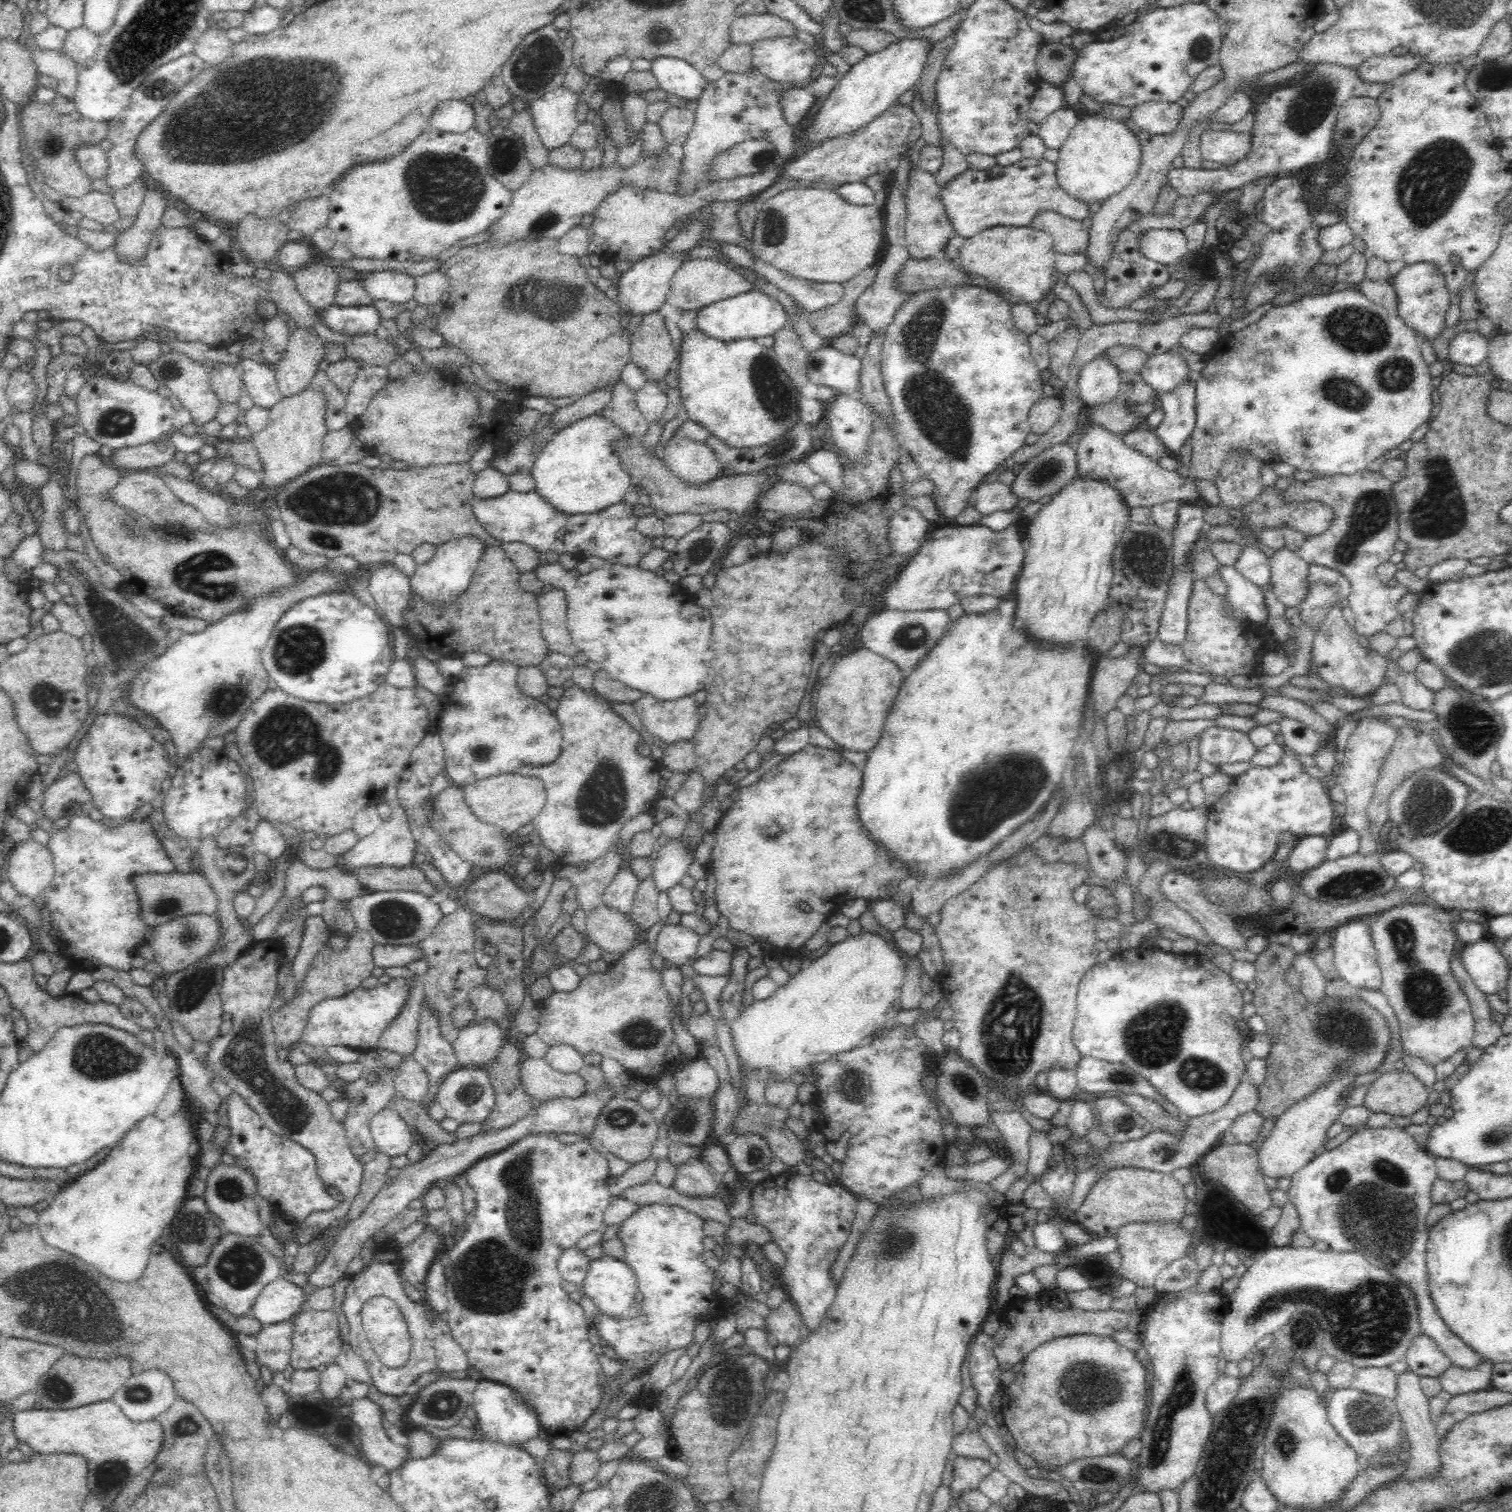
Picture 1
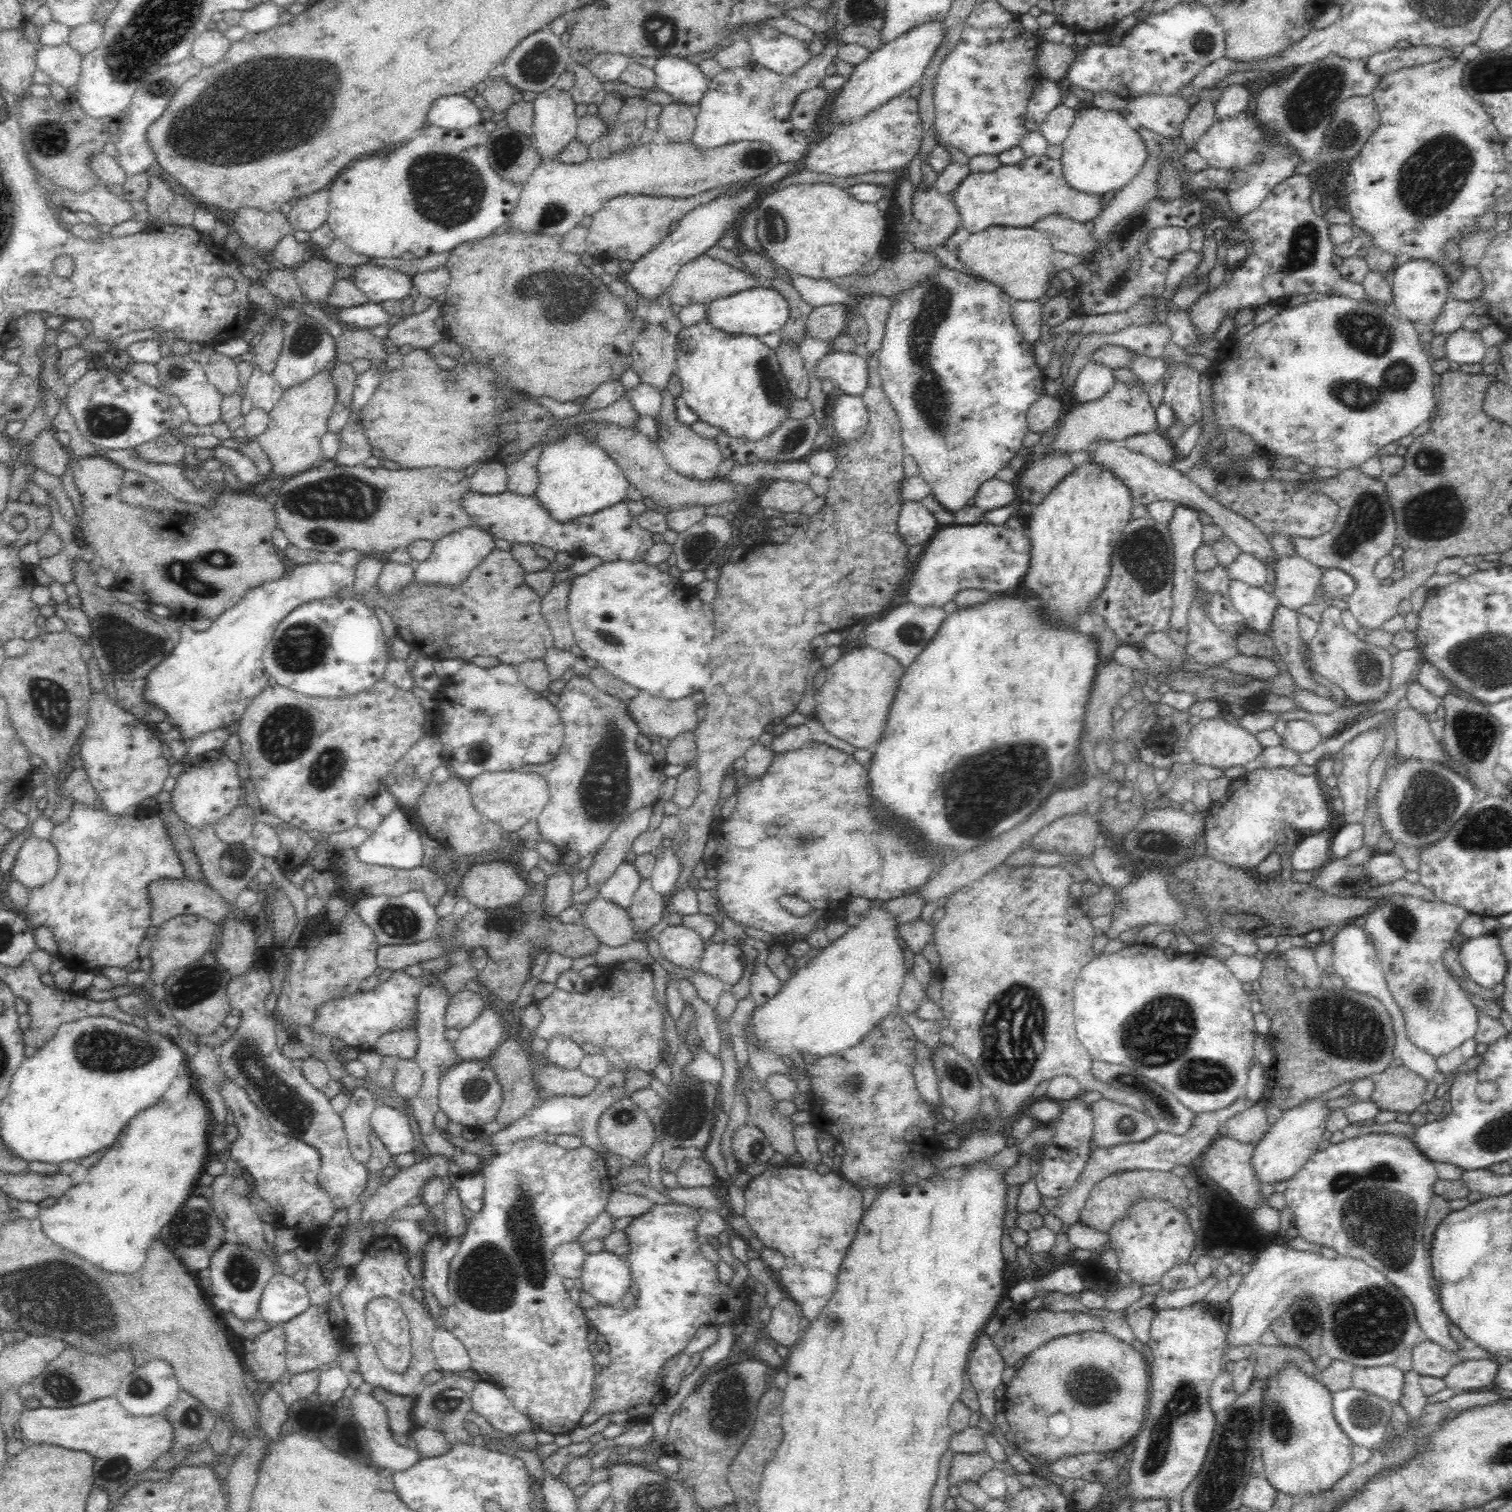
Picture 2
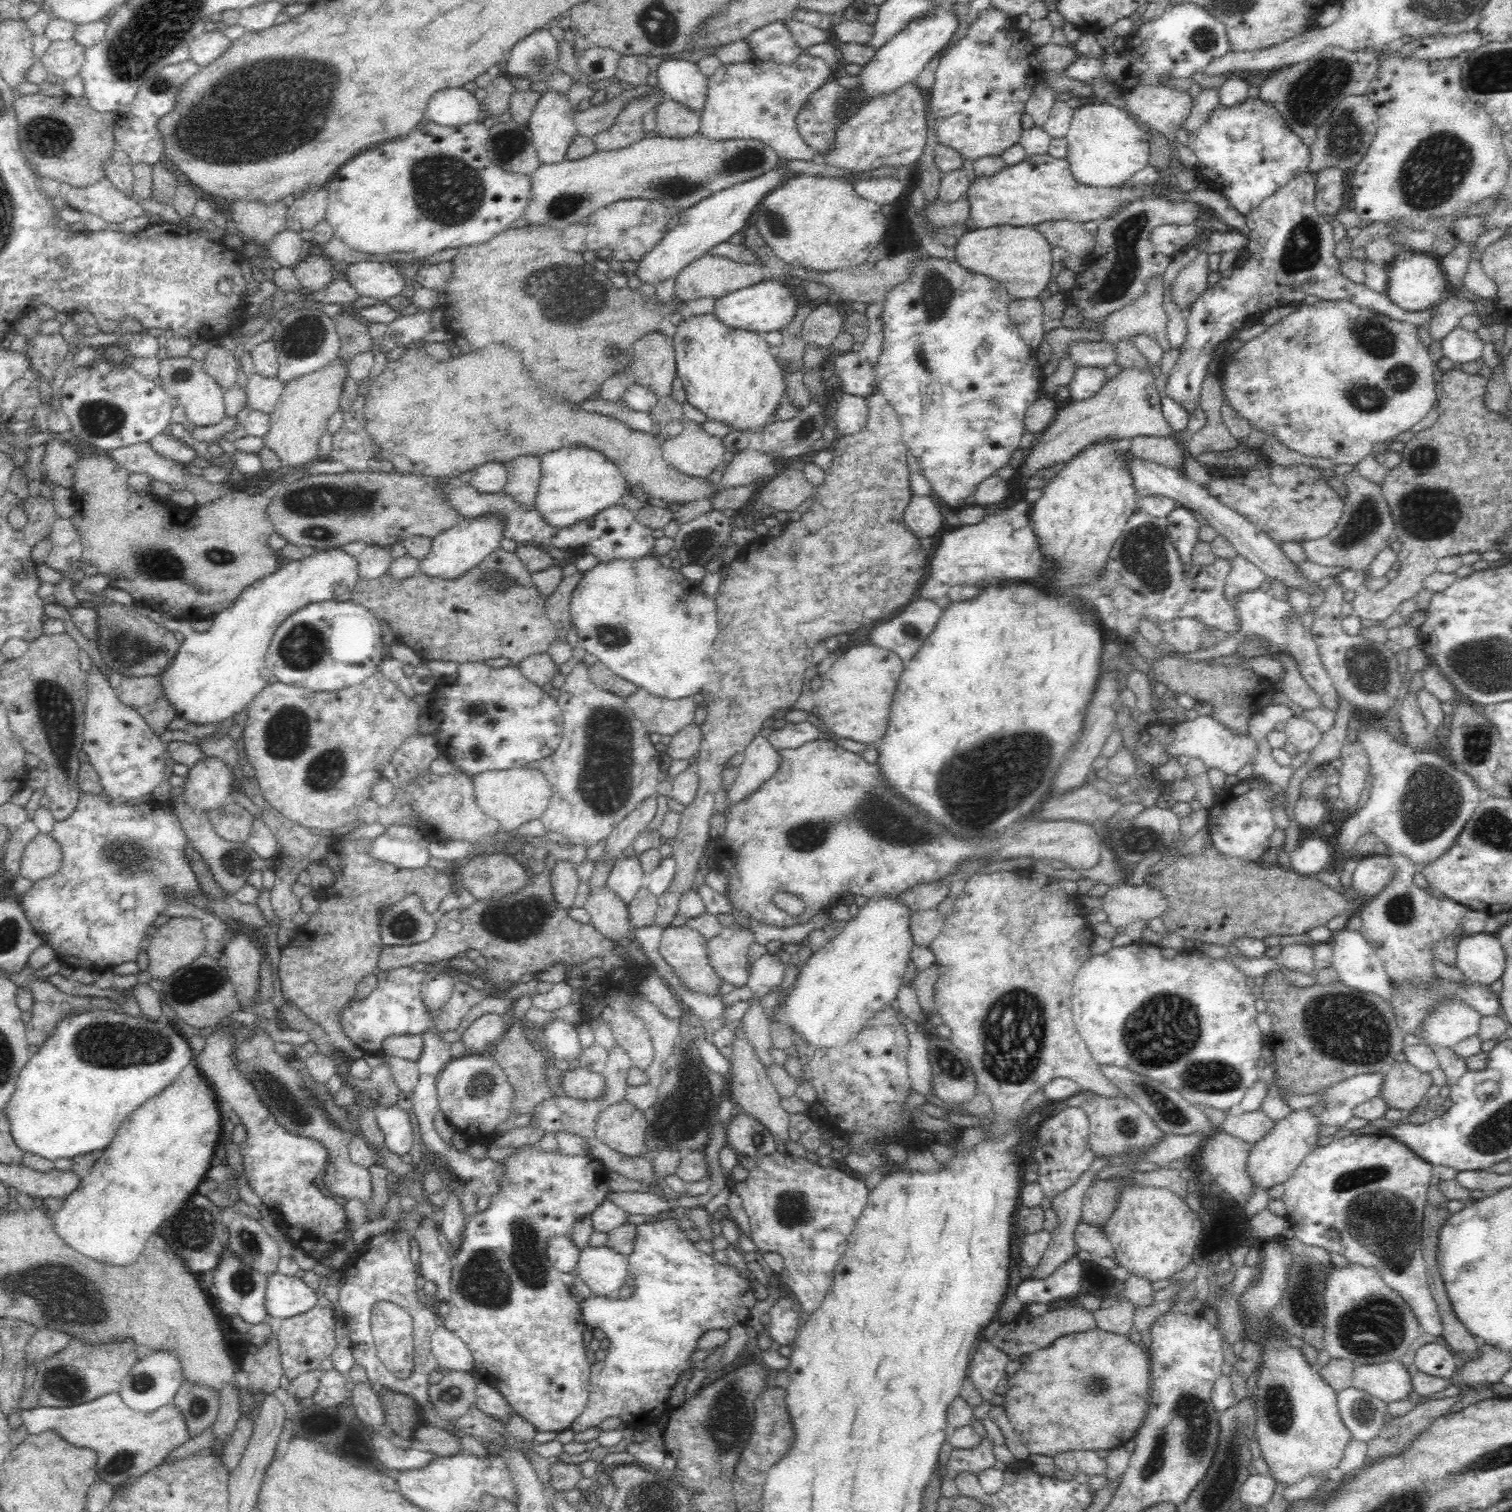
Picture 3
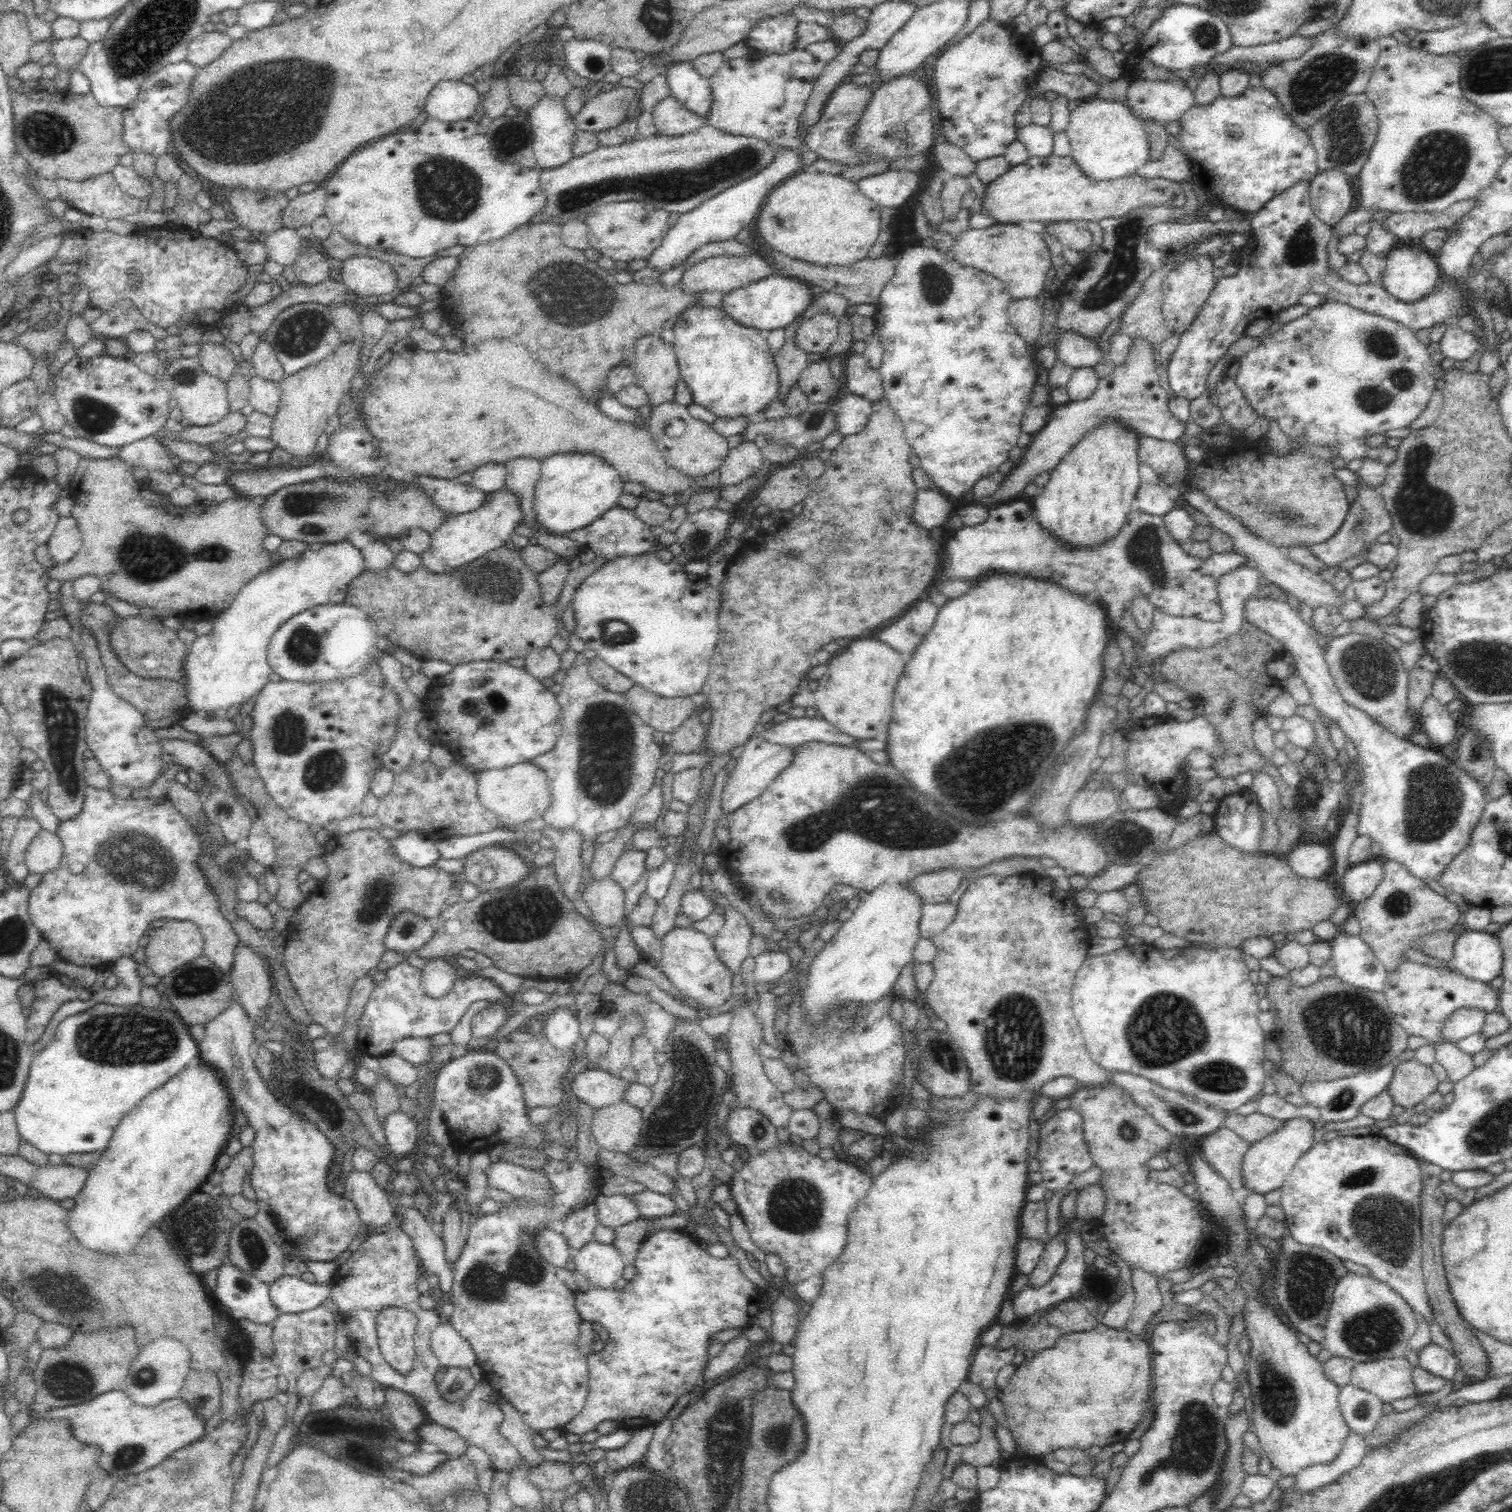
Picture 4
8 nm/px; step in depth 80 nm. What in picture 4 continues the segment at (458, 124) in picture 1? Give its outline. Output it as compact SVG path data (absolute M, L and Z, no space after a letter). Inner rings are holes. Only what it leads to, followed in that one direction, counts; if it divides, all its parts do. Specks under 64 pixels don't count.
M444 80L442 84L434 86L427 96L424 110L444 123L468 120L476 112L478 106L478 91L462 81L450 82Z

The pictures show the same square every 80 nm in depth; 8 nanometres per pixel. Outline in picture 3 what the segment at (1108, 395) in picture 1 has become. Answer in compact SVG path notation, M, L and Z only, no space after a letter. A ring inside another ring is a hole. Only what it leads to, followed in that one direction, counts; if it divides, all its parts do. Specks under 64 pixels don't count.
M1082 366L1074 371L1069 382L1069 394L1074 401L1089 399L1102 390L1102 386L1110 379L1100 367Z

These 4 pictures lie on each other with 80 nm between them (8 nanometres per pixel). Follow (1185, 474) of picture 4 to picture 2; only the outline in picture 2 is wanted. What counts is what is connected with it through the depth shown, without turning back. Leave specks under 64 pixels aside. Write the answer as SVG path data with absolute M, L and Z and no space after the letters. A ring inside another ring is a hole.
M1157 431L1129 436L1126 438L1126 446L1134 452L1145 454L1165 465L1174 459L1177 451L1176 447L1161 432Z

